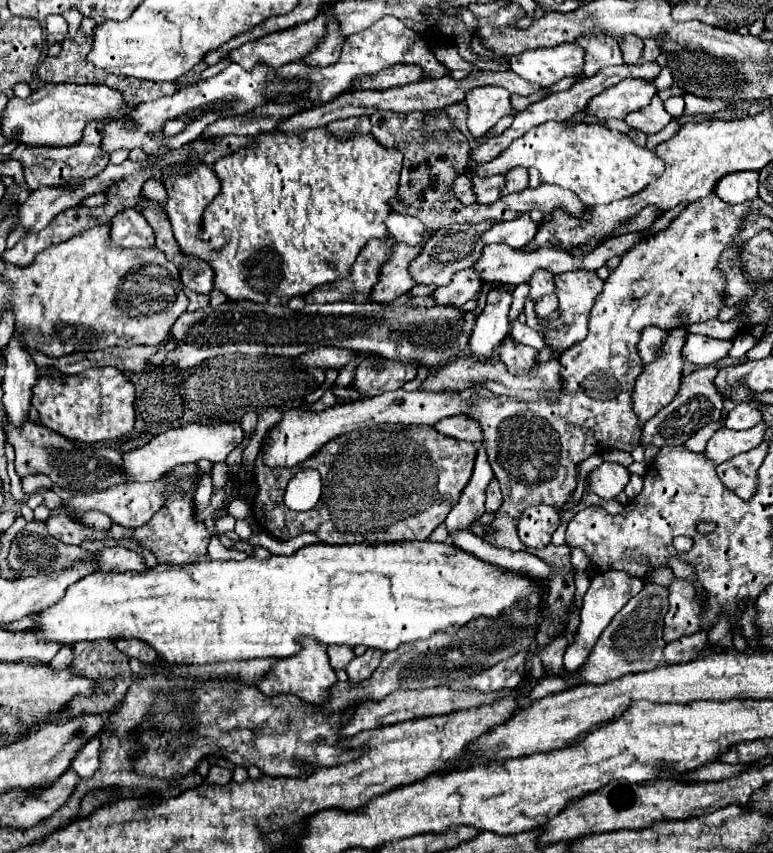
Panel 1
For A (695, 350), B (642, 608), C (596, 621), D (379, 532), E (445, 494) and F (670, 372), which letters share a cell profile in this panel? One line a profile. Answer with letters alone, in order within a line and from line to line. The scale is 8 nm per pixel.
A
B
C
D E
F

